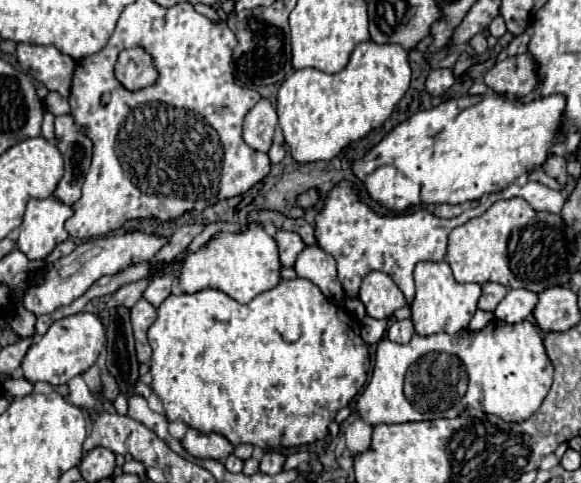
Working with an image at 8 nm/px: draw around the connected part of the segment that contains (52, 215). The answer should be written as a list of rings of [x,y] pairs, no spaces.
[[[48,197],[48,199],[30,199],[26,207],[24,221],[20,225],[20,237],[18,237],[18,249],[30,257],[30,259],[44,259],[58,243],[68,239],[68,231],[64,229],[64,223],[72,217],[72,207],[64,205],[58,197]]]

